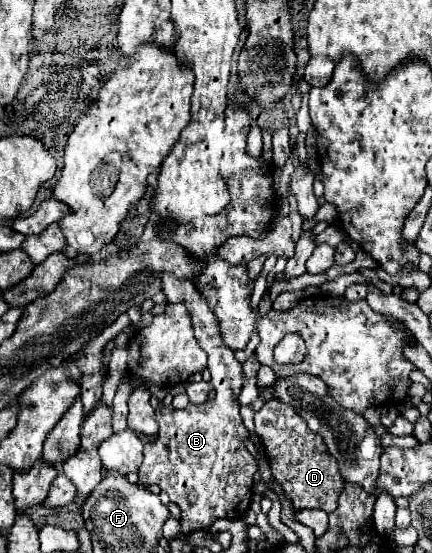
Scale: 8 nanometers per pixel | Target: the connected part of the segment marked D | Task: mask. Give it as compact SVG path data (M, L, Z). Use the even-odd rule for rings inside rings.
M268 400L256 414L256 432L260 434L260 444L268 458L274 480L282 486L282 492L292 500L294 508L318 508L324 512L334 512L338 494L342 492L342 476L338 472L336 458L328 452L322 436L308 430L306 422L296 414L292 406Z

